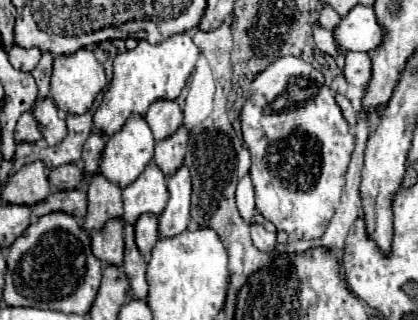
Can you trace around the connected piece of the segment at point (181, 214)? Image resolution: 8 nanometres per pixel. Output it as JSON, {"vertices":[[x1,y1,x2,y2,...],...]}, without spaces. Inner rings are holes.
{"vertices":[[186,166,178,168,178,172,174,176,170,176,166,180,168,184,168,204,164,208,164,212,158,218,158,232,160,238,170,238,170,236,178,236,186,230,188,222,190,222,190,192,192,192,192,184,190,184,190,172]]}

